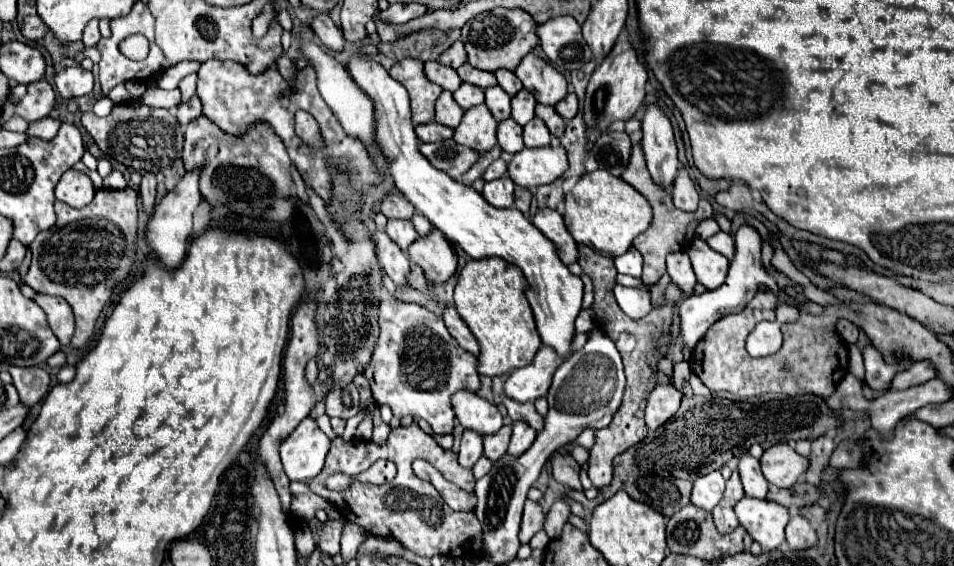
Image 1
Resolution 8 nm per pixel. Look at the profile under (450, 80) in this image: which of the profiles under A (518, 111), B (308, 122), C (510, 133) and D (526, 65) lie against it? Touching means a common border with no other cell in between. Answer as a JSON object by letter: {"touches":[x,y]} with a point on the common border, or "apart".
{"A":"apart","B":"apart","C":"apart","D":"apart"}

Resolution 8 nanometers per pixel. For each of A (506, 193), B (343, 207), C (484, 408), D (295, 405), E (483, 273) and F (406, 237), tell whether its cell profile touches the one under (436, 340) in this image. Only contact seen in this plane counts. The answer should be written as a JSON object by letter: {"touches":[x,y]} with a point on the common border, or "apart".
{"A":"apart","B":{"touches":[377,324]},"C":{"touches":[456,393]},"D":"apart","E":{"touches":[476,366]},"F":"apart"}

